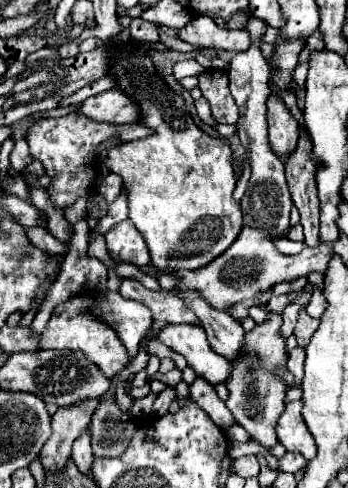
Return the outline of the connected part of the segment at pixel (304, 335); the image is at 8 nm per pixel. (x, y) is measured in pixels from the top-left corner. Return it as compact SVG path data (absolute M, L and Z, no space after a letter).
M304 308L300 310L298 324L296 324L296 328L294 328L294 336L296 336L296 340L298 340L298 346L300 346L300 348L306 348L306 346L308 346L308 342L310 342L312 334L316 332L318 324L320 324L320 322L318 322L316 318L308 316Z

